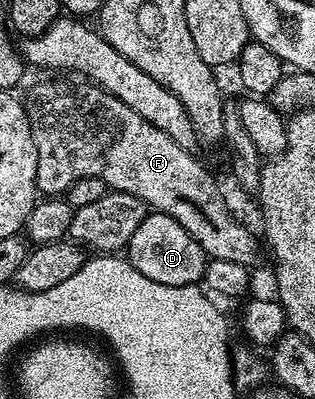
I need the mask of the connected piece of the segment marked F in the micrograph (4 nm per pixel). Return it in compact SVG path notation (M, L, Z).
M55 76L52 82L39 82L25 97L27 119L33 132L37 148L37 180L35 189L43 196L62 195L73 184L85 176L97 176L113 190L124 190L146 202L152 211L169 216L185 228L201 244L208 259L233 260L251 268L259 258L259 242L238 222L230 218L231 210L223 203L223 194L215 178L198 162L192 151L181 148L161 128L153 128L149 120L137 116L133 108L121 104L117 96L105 92L101 87L86 80L62 82Z

